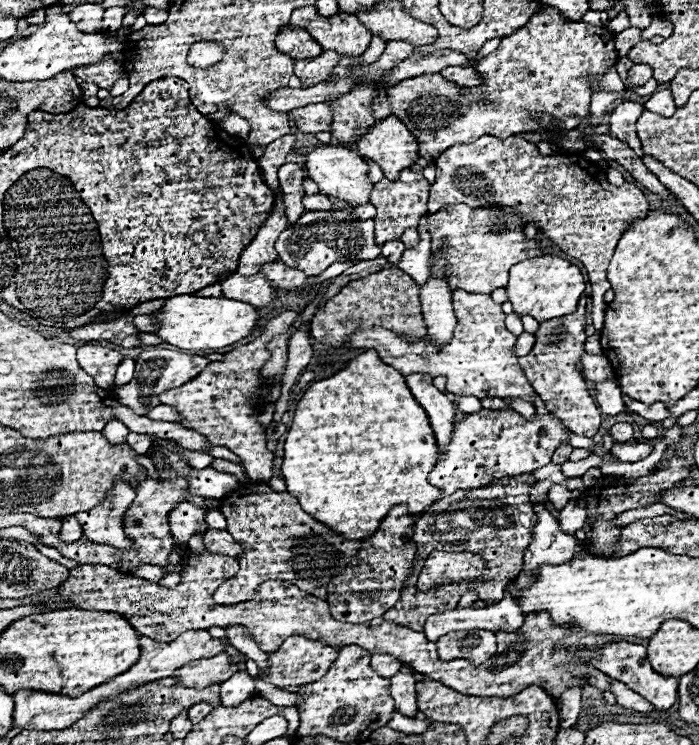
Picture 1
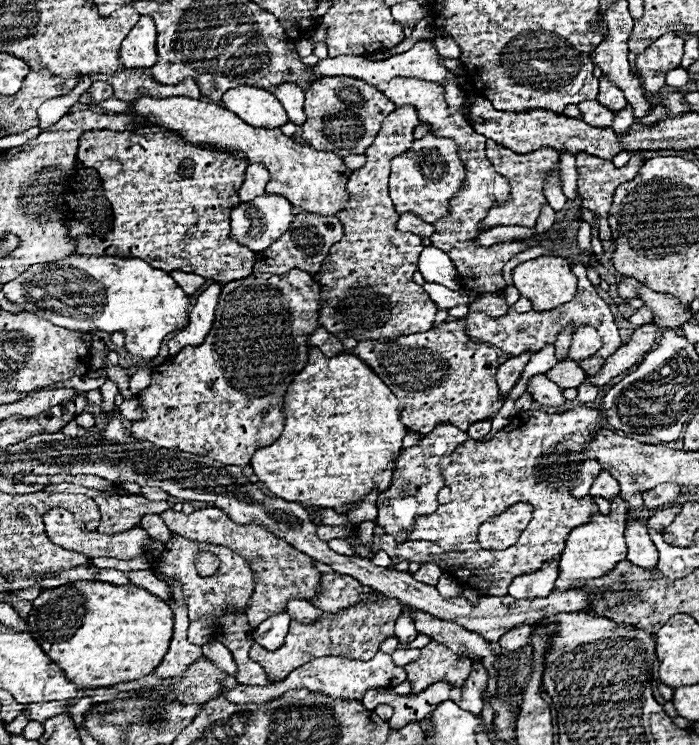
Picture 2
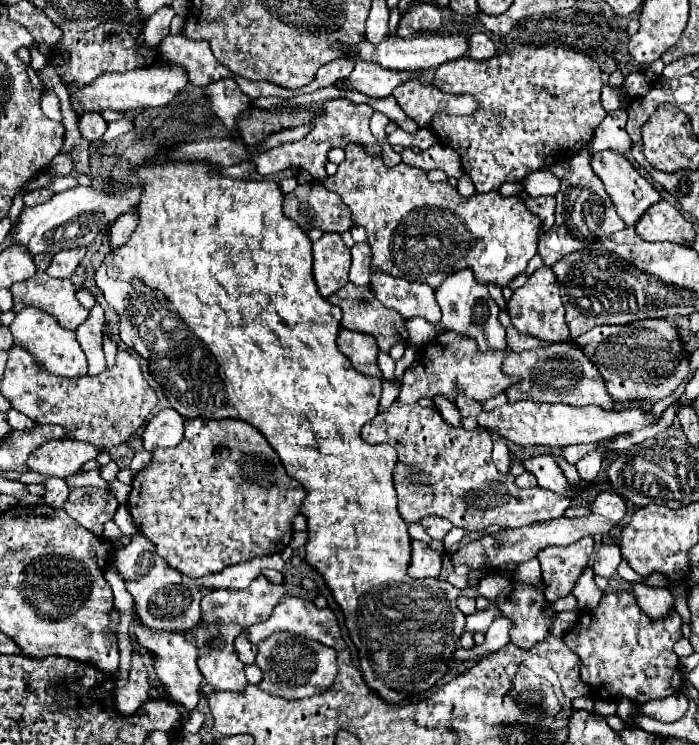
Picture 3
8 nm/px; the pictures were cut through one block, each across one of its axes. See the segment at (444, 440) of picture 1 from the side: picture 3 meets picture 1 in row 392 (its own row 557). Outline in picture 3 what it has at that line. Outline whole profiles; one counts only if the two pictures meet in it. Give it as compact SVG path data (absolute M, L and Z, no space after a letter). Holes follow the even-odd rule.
M412 540L412 562L408 570L412 578L438 578L442 570L442 554L438 550L432 550L426 542Z

